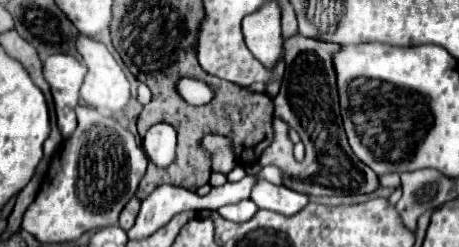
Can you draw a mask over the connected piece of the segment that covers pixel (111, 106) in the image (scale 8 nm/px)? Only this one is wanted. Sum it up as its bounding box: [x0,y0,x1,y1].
[76,36,130,110]

